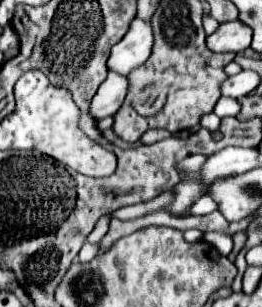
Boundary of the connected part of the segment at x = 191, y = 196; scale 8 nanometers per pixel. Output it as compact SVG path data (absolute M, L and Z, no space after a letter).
M185 182L185 186L177 186L175 192L175 200L171 206L167 206L169 212L173 212L175 216L187 216L187 208L201 196L201 186L197 186L197 182Z

